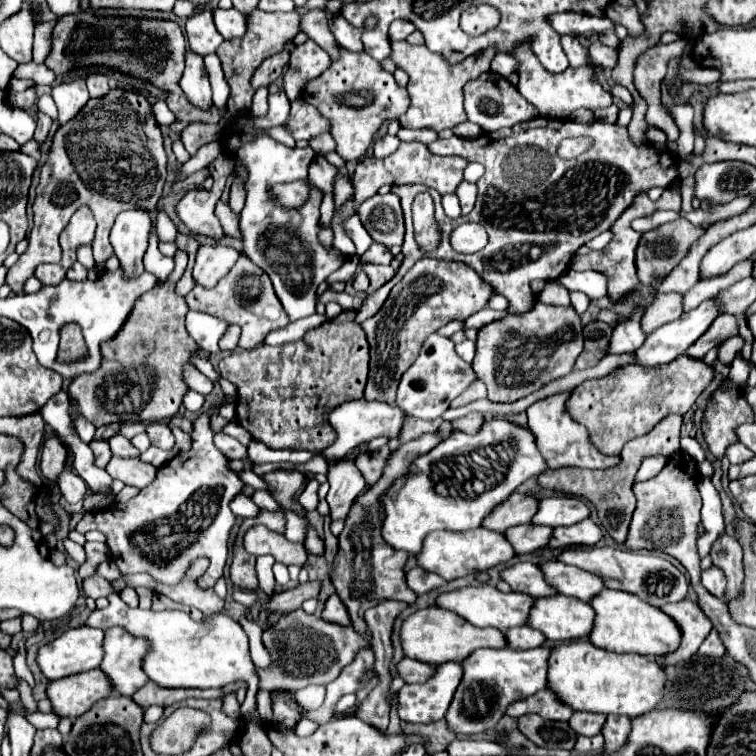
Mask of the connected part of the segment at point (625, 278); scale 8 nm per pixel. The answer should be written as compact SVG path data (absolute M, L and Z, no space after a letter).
M664 190L662 198L658 202L652 202L646 194L640 194L634 204L630 206L630 210L626 210L616 222L614 222L614 228L612 228L612 240L606 248L598 250L598 252L590 252L586 256L582 254L576 254L570 268L574 270L594 270L594 272L602 272L608 280L608 298L610 302L620 302L624 300L628 294L632 294L636 288L638 288L638 276L636 276L636 246L638 246L638 240L640 240L640 232L632 230L632 220L634 218L640 218L640 216L646 216L646 214L652 214L652 212L658 212L658 210L680 210L680 190Z

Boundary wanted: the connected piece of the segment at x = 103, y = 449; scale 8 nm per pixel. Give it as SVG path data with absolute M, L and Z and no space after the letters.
M92 440L92 442L90 442L90 448L92 448L92 452L94 452L96 466L106 468L106 464L108 464L110 458L112 458L112 452L110 452L108 442L106 442L106 440Z

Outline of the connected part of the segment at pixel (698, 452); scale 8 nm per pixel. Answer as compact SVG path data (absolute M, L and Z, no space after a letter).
M682 438L682 450L688 452L697 463L706 460L706 452L704 452L704 448L700 446L700 442L696 438Z

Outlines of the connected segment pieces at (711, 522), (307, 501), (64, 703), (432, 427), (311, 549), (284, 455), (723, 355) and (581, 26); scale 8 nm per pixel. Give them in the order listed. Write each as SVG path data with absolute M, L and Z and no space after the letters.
M700 476L698 491L702 496L702 526L706 532L697 540L698 553L701 558L709 554L712 544L725 531L726 524L722 514L722 502L718 491L709 477Z
M310 480L308 482L308 486L304 488L304 492L300 494L300 504L310 512L310 510L314 510L316 508L316 504L318 504L318 480Z
M100 668L54 680L48 686L54 712L72 720L86 714L98 700L112 696L112 692L110 678Z
M408 416L408 422L406 422L406 426L404 426L402 434L400 434L400 442L404 444L404 442L410 442L410 440L414 440L414 438L426 434L426 432L436 432L442 426L442 422L444 422L442 418L426 422L426 420L418 420L418 418Z
M308 526L308 536L306 536L304 546L306 546L308 554L324 554L324 542L318 538L318 534L312 526Z
M250 442L248 446L248 460L262 464L262 462L306 462L310 460L314 454L306 452L306 450L272 450L266 448L266 444L262 442Z
M736 335L724 340L718 349L718 359L725 365L731 366L735 354L744 346L744 339L740 335Z
M556 14L550 18L550 22L554 30L558 30L560 34L570 34L570 36L614 28L614 22L610 18L594 18L594 16L578 16L578 14Z

